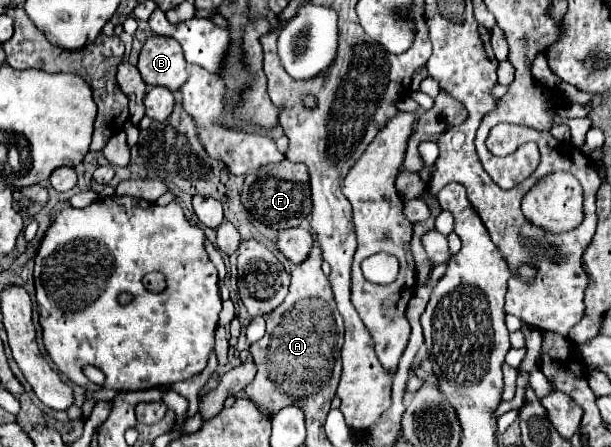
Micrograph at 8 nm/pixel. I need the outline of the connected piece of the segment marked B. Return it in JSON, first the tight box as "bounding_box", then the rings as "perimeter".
{"bounding_box":[137,35,187,91],"perimeter":[[[153,35],[143,43],[137,69],[147,85],[163,85],[177,91],[187,81],[187,63],[183,49],[173,37]]]}

